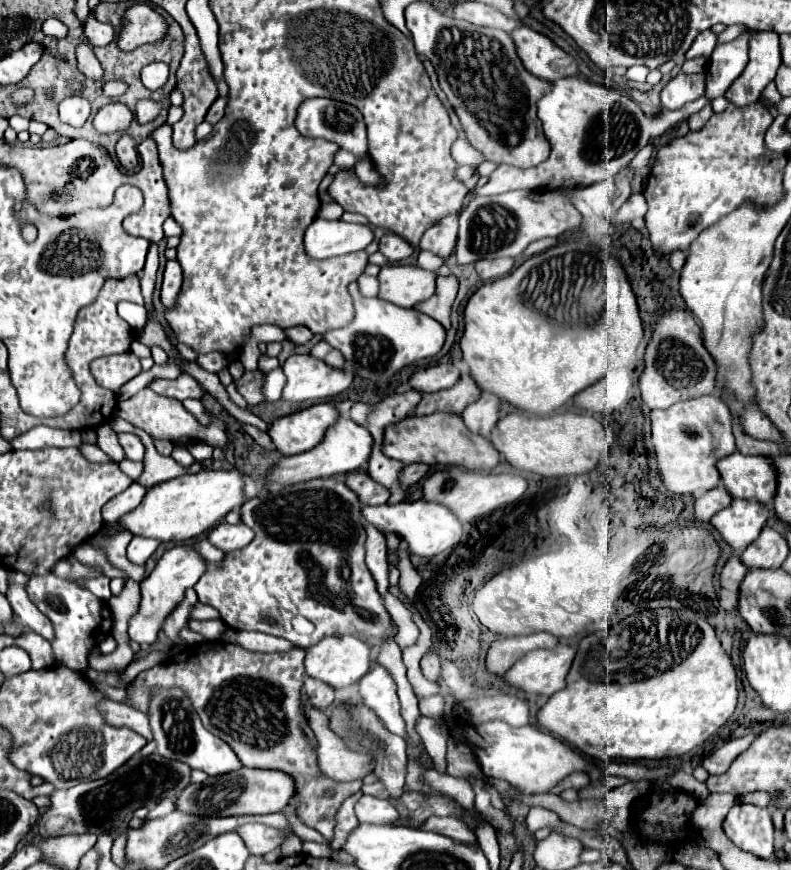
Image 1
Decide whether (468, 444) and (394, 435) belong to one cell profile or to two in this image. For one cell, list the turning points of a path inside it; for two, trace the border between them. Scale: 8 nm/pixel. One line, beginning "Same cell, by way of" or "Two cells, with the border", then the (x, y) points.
Same cell, by way of (416, 439)

